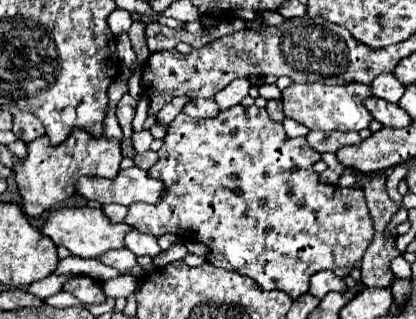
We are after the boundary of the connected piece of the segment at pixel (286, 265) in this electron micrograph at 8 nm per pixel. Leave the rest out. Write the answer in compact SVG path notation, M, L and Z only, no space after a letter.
M235 105L221 111L213 119L195 121L183 113L167 127L165 145L159 149L159 161L149 169L149 175L165 183L165 195L155 204L137 202L129 205L125 221L149 235L161 237L173 233L191 237L209 247L207 261L221 269L231 269L251 277L261 289L279 289L293 299L309 289L311 275L329 269L337 277L347 279L361 261L365 249L373 241L373 221L361 189L331 187L319 181L313 165L319 153L313 151L305 137L289 139L283 125L273 123L265 109L257 105Z

